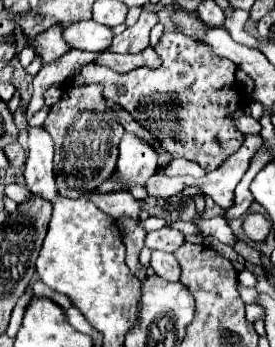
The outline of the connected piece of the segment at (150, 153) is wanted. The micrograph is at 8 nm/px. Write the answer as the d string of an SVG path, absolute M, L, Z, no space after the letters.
M124 134L120 142L120 156L118 156L118 168L112 176L112 180L122 180L130 184L130 194L138 200L146 198L146 180L156 172L158 168L158 150L152 142L136 136L136 134Z

